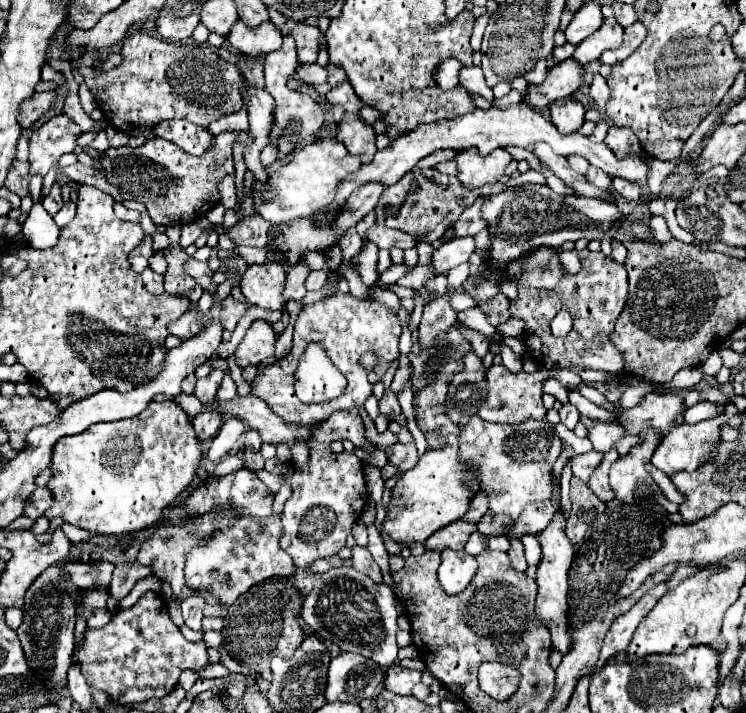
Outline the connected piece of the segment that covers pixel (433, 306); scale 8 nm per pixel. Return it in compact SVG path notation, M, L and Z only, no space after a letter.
M449 295L435 299L425 305L423 319L419 323L419 345L429 349L439 333L447 333L457 321L457 313L449 305Z

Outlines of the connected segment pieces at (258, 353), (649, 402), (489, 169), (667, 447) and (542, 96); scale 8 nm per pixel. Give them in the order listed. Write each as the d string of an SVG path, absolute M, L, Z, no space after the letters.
M253 321L243 341L235 349L235 361L239 367L259 365L261 361L273 357L273 351L275 351L273 327L267 321Z
M647 393L635 407L621 411L619 425L625 427L627 435L639 435L643 429L655 427L669 431L675 415L683 411L683 397L673 393Z
M495 150L488 155L479 155L477 151L457 153L457 179L467 189L477 189L487 183L497 183L505 173L505 167L513 157L507 151Z
M717 415L715 419L709 419L709 421L701 421L697 425L679 425L679 427L673 427L663 439L661 443L657 445L653 457L651 457L651 463L653 467L657 467L659 471L663 471L665 475L673 475L673 473L679 473L679 471L695 471L707 457L709 457L709 451L713 451L719 443L721 443L721 437L719 437L719 425L727 423L729 421L729 415Z
M567 59L553 65L543 83L529 85L521 103L533 109L541 109L557 99L571 97L581 85L583 85L583 67Z

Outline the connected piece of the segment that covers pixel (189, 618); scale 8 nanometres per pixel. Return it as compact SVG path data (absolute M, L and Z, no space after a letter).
M193 596L183 600L181 602L181 612L185 625L193 630L203 632L202 620L205 606L203 597Z

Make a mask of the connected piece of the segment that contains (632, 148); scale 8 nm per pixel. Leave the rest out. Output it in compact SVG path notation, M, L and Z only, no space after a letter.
M609 127L609 133L603 141L617 159L625 159L629 155L637 155L641 151L641 143L639 139L633 135L633 131L625 129L625 127Z

